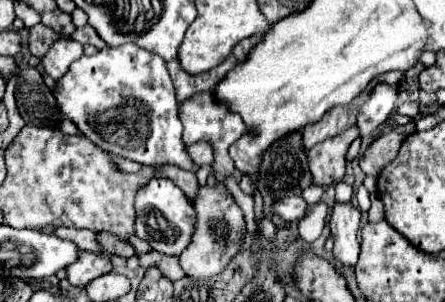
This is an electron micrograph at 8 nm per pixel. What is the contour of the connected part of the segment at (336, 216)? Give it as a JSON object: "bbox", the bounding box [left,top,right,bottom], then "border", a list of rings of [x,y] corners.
{"bbox":[330,201,360,265],"border":[[[336,201],[330,215],[330,231],[334,235],[334,257],[344,265],[356,265],[360,245],[358,245],[358,227],[360,211],[352,203]]]}

